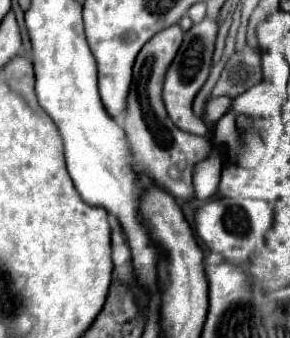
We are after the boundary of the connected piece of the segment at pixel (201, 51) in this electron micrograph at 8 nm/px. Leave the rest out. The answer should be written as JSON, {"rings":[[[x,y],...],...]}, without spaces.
{"rings":[[[203,19],[201,23],[195,23],[185,33],[183,45],[177,51],[171,67],[167,69],[165,85],[163,85],[163,103],[167,107],[167,113],[169,113],[171,121],[181,131],[187,131],[187,133],[193,133],[193,135],[201,135],[201,137],[209,137],[209,129],[203,123],[203,119],[193,115],[191,103],[193,103],[193,97],[197,95],[197,91],[207,81],[207,75],[209,75],[209,69],[211,69],[211,55],[213,55],[213,47],[215,47],[215,35],[217,35],[217,23],[213,19]]]}

